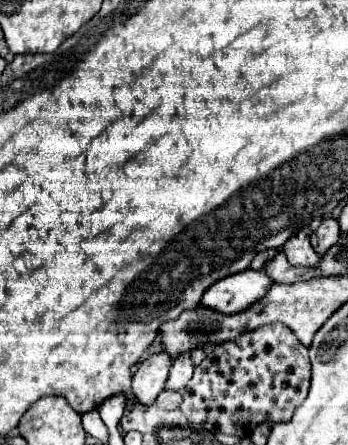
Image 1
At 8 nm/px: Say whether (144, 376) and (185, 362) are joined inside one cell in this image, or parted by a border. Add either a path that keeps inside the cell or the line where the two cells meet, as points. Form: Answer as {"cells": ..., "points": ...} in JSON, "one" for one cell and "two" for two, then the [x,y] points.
{"cells":"two","points":[[165,390],[166,382],[170,375],[172,360]]}

